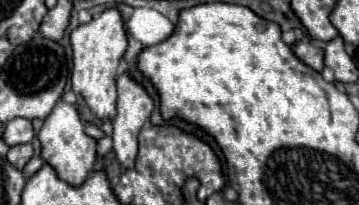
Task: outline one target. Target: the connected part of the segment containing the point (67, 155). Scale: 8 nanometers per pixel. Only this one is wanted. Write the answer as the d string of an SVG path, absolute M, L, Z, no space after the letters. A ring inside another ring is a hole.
M59 102L53 112L45 118L43 128L37 134L37 140L41 142L41 158L55 170L55 174L65 180L71 186L81 186L91 172L95 164L95 152L97 152L97 142L89 138L83 130L83 120L73 104Z

